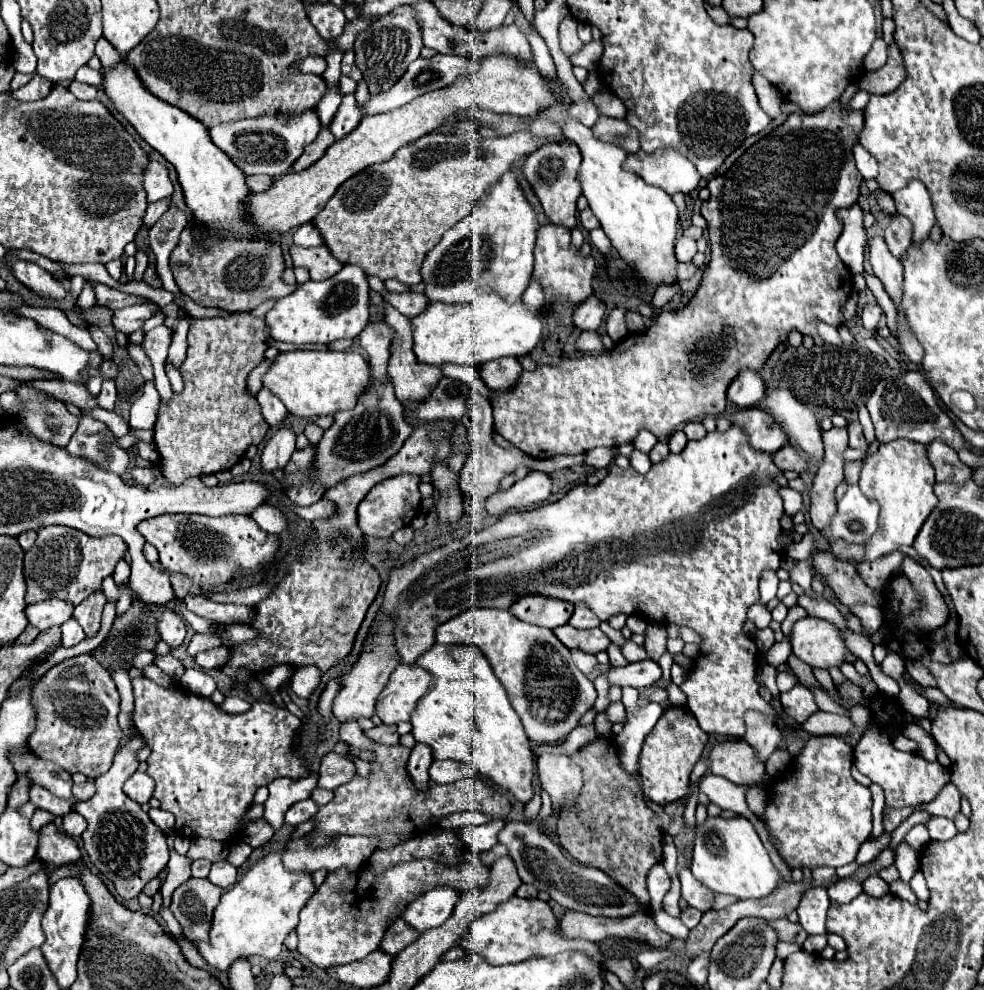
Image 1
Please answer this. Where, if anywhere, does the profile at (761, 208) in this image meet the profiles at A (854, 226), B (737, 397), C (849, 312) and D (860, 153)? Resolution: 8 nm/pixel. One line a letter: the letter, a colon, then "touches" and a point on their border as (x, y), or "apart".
A: touches (840, 235)
B: touches (736, 376)
C: touches (842, 306)
D: touches (855, 163)

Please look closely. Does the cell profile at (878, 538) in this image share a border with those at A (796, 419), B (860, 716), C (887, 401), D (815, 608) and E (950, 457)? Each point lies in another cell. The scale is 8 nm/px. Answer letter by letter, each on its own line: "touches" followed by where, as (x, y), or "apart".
A: apart
B: apart
C: touches (906, 439)
D: apart
E: touches (930, 463)

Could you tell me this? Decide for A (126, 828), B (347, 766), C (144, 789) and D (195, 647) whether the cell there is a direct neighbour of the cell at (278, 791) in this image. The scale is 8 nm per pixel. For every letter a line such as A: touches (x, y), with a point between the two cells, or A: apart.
A: apart
B: touches (318, 778)
C: apart
D: apart

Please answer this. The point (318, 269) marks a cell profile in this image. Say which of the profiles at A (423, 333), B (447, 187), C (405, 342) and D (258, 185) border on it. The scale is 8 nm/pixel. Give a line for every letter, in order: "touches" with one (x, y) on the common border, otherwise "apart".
A: apart
B: touches (332, 255)
C: apart
D: apart

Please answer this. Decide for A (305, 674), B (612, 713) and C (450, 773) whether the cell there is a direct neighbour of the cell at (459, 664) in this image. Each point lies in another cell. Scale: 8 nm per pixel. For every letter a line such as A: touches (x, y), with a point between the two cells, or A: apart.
A: apart
B: apart
C: touches (453, 759)

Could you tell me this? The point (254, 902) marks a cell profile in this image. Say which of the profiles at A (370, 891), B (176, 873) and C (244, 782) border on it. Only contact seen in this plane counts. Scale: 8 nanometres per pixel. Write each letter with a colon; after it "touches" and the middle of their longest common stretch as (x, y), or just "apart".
A: touches (302, 907)
B: apart
C: apart

